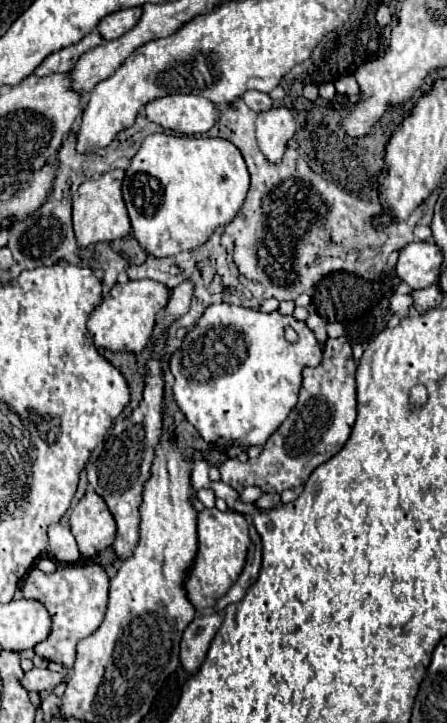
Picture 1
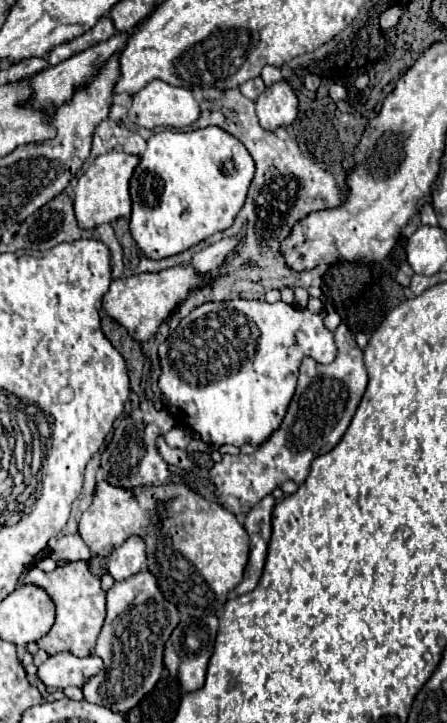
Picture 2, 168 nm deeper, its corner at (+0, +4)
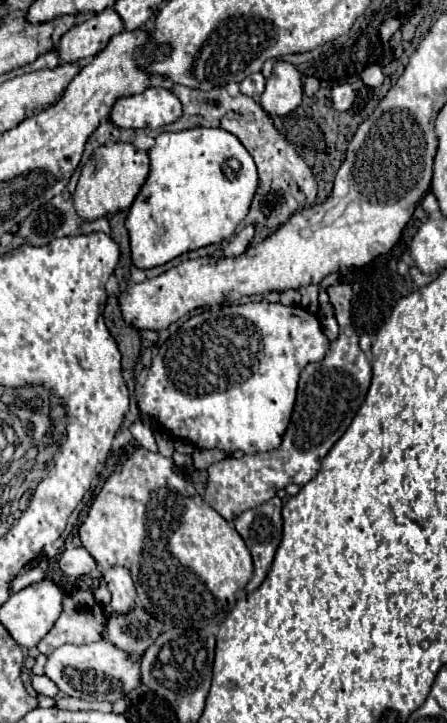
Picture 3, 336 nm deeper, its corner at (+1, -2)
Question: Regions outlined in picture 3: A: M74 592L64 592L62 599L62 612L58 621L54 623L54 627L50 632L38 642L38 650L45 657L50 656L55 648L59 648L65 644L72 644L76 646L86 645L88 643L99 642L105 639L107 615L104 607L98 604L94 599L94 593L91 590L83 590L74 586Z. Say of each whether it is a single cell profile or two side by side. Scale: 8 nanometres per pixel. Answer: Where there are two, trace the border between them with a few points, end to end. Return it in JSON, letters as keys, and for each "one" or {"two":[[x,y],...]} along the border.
{"A":"one"}

